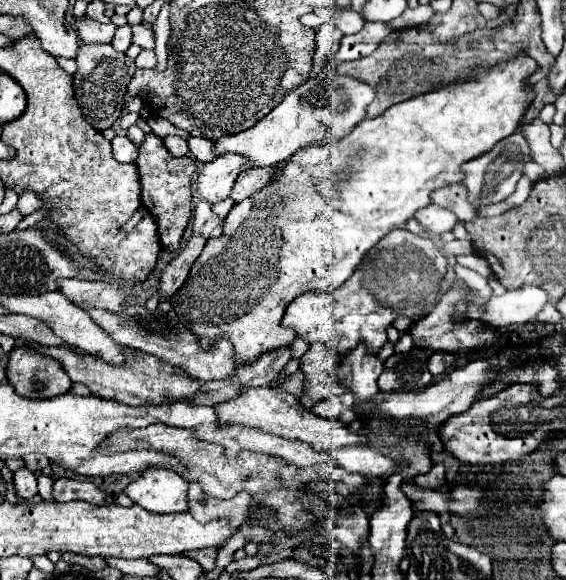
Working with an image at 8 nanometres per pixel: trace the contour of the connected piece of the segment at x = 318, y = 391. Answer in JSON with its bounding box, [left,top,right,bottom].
[300,342,350,408]

